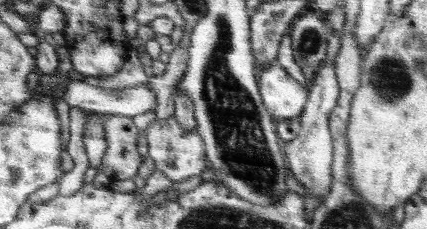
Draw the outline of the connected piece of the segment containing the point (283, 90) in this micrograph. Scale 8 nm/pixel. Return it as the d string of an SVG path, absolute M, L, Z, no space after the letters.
M278 61L266 64L260 73L262 98L274 120L300 118L308 104L308 86L302 86Z

